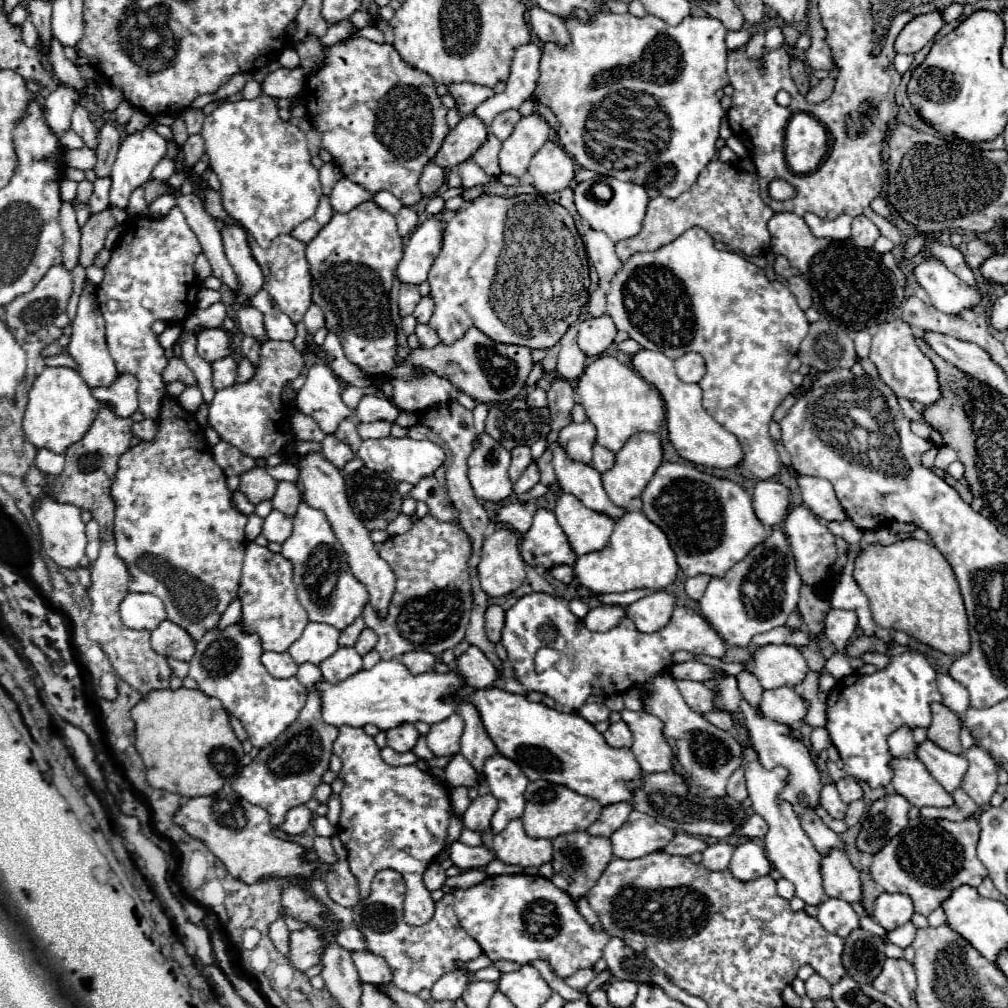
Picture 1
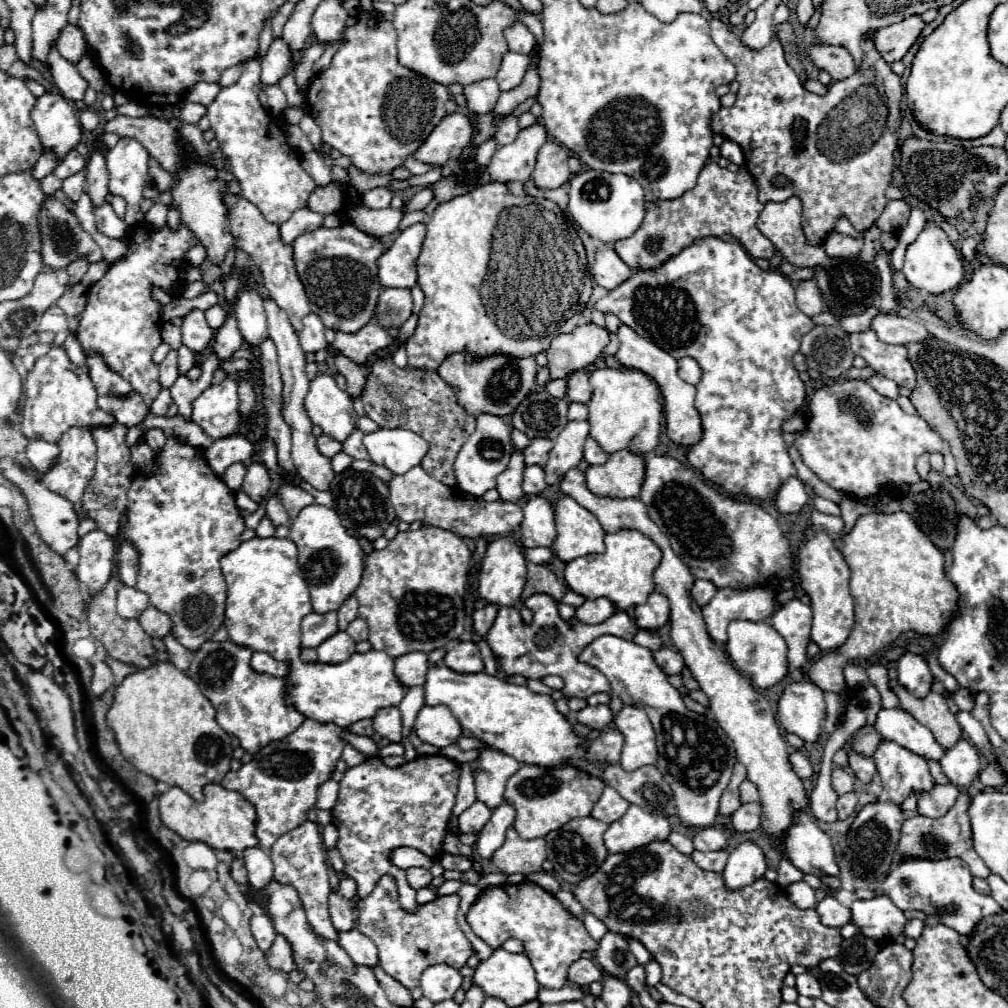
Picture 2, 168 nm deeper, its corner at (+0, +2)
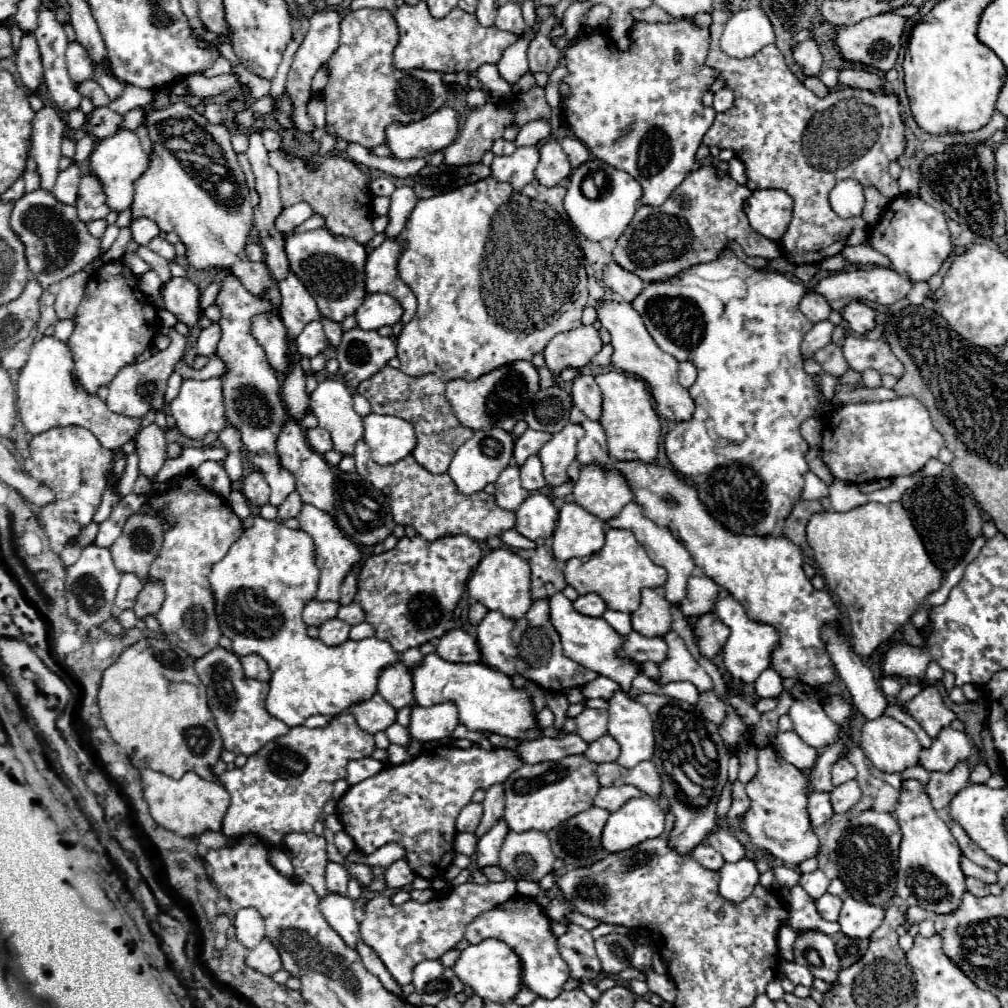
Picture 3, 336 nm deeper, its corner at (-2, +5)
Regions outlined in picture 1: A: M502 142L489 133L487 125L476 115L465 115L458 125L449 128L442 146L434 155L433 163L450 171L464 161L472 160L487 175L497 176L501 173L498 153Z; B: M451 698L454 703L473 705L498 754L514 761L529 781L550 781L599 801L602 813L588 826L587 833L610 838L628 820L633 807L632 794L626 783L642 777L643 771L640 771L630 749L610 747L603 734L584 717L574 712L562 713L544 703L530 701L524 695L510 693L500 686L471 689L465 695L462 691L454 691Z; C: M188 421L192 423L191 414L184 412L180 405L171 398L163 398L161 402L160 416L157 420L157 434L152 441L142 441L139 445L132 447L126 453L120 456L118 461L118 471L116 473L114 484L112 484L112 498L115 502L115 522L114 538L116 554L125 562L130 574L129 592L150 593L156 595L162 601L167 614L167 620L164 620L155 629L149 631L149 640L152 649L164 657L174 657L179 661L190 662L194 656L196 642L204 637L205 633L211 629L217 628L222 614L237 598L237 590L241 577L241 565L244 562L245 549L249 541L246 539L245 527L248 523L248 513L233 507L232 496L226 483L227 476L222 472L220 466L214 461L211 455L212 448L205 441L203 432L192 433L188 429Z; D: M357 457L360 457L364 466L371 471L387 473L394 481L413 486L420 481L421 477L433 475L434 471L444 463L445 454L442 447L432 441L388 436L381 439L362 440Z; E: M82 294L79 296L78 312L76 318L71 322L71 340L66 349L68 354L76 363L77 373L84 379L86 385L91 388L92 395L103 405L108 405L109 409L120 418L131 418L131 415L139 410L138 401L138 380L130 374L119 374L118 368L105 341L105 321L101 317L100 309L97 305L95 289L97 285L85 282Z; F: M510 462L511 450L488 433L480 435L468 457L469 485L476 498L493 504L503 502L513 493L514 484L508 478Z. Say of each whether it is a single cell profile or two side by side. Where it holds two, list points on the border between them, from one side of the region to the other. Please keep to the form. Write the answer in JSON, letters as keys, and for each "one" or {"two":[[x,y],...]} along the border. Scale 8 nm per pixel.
{"A":{"two":[[488,132],[478,148],[469,157],[470,159]]},"B":{"two":[[630,802],[628,800],[621,800],[602,806]]},"C":{"two":[[166,620],[171,620],[178,624],[195,642]]},"D":"one","E":{"two":[[119,374],[108,386],[91,388]]},"F":"one"}

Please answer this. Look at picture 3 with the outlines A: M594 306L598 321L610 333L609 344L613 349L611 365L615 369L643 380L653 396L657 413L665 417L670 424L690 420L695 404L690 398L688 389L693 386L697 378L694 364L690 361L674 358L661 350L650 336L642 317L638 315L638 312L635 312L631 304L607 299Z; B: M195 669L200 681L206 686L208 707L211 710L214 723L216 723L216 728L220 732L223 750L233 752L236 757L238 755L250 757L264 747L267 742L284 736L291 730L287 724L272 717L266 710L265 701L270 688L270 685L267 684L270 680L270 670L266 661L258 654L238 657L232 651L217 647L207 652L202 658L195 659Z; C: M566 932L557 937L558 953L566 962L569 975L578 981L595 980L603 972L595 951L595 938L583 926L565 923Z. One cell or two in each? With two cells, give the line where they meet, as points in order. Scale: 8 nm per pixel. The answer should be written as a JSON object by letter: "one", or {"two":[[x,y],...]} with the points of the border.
{"A":{"two":[[680,360],[678,362],[678,380],[687,389]]},"B":{"two":[[240,657],[239,662],[243,673],[249,678],[266,683]]},"C":"one"}

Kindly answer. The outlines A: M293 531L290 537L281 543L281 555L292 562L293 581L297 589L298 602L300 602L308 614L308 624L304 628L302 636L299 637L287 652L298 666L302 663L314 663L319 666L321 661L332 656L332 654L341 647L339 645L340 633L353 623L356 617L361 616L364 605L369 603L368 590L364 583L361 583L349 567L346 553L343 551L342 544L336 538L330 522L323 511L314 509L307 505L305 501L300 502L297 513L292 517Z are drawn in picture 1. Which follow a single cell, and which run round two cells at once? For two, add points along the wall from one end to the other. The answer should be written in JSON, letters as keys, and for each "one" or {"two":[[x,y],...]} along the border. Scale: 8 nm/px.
{"A":{"two":[[309,621],[327,622],[340,632]]}}

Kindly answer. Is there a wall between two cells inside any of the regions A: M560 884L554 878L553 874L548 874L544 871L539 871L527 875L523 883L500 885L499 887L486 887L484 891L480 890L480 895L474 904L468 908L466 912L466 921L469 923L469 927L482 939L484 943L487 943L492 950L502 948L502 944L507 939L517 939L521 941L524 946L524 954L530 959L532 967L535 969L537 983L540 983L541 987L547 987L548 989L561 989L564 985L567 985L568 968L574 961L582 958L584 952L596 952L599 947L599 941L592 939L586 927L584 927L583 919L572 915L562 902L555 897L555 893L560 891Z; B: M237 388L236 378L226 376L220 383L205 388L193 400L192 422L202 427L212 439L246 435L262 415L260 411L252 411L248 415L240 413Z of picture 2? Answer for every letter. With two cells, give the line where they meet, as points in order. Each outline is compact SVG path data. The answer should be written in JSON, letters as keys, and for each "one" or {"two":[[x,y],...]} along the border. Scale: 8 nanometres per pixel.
{"A":{"two":[[524,881],[539,884],[554,895]]},"B":"one"}

